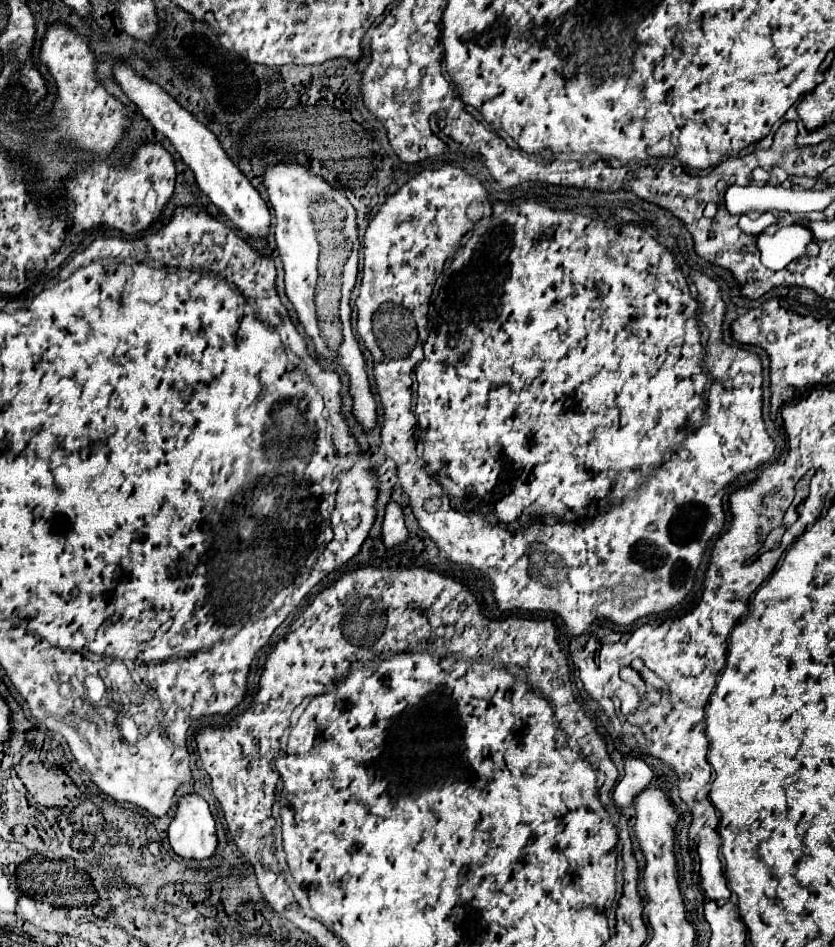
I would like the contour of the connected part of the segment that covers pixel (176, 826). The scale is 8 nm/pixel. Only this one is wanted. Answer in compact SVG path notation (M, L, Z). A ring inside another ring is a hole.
M200 795L180 799L176 817L168 829L168 839L174 853L184 859L206 861L214 857L218 845L214 817Z

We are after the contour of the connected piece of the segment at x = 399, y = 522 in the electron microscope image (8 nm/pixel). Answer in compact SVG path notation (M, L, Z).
M388 501L386 503L386 513L384 513L384 521L382 521L382 543L386 549L392 549L404 541L408 541L410 533L404 521L404 513L402 507L396 501Z

